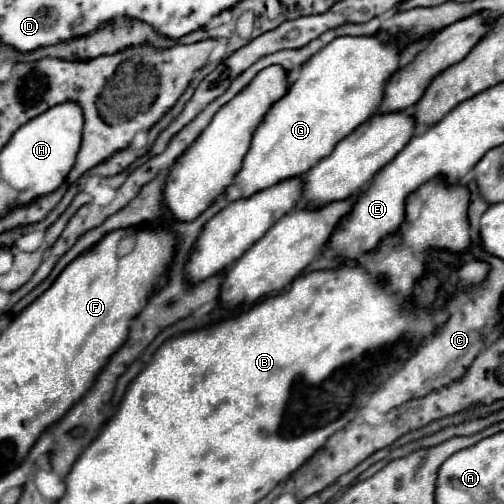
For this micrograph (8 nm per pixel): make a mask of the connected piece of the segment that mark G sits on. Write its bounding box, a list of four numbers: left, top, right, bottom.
[233,37,399,199]

